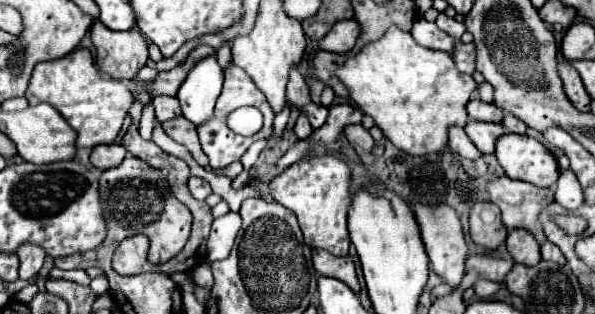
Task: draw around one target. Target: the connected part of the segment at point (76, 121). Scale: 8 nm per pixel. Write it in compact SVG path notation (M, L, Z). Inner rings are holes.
M77 48L71 54L53 62L39 62L33 70L25 98L31 106L47 102L75 128L77 148L93 148L99 144L111 144L129 112L133 96L129 88L113 78L101 76L93 64L93 56L87 48Z

